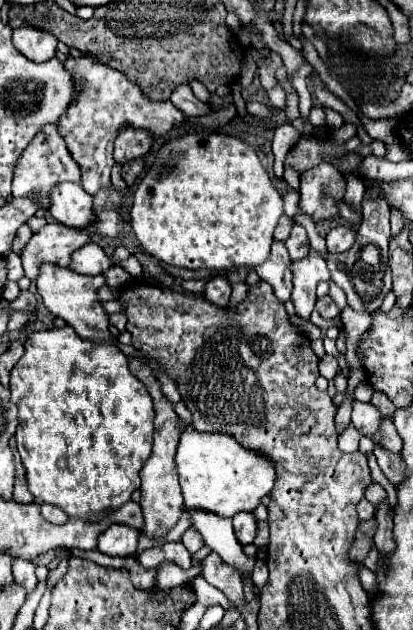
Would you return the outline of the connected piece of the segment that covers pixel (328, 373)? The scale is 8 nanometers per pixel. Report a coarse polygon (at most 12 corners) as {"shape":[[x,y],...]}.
{"shape":[[325,354],[318,365],[327,380],[334,379],[339,370],[335,357]]}

